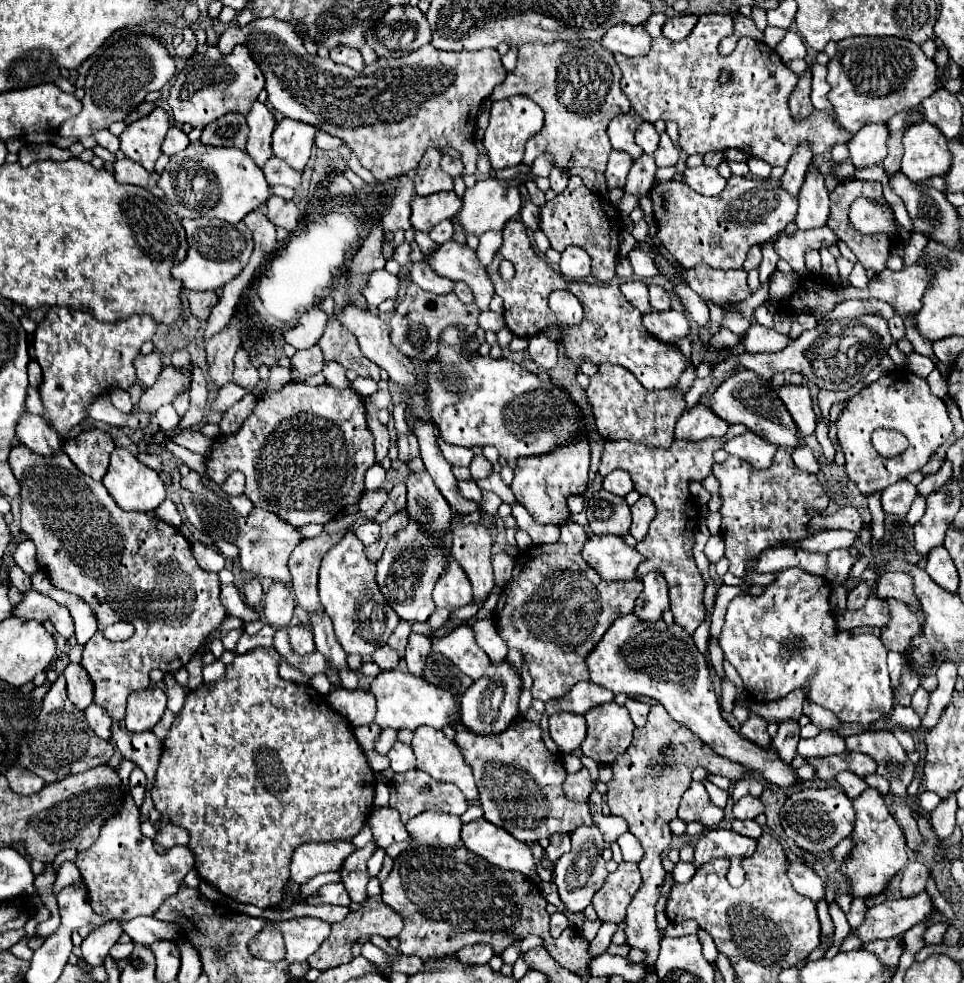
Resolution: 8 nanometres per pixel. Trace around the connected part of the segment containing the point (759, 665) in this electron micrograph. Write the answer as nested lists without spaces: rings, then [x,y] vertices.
[[[796,567],[780,571],[776,579],[766,585],[762,595],[740,595],[728,605],[726,623],[720,633],[720,647],[724,651],[724,659],[736,667],[744,681],[744,689],[754,701],[776,701],[794,689],[807,687],[806,698],[832,711],[838,721],[870,725],[888,717],[892,711],[892,687],[886,669],[888,649],[876,635],[852,635],[850,631],[838,631],[836,619],[830,611],[830,591],[832,589],[824,577],[810,575]]]

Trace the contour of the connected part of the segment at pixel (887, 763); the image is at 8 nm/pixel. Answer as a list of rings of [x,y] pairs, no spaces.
[[[871,729],[846,737],[848,751],[870,755],[877,763],[877,773],[886,777],[894,795],[904,797],[914,811],[922,817],[918,799],[908,795],[908,785],[914,779],[914,763],[906,757],[906,751],[888,729]]]

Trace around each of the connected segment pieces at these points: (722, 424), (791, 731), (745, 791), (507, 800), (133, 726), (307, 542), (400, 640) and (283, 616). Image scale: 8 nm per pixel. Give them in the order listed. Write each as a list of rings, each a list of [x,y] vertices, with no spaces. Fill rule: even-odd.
[[[696,405],[686,409],[676,423],[676,439],[684,441],[702,441],[706,437],[724,437],[728,431],[728,423],[716,417],[710,407]]]
[[[784,721],[778,727],[776,737],[772,739],[772,747],[776,749],[778,757],[782,757],[782,761],[786,761],[786,765],[790,765],[792,759],[796,757],[798,741],[800,741],[800,725],[798,725],[798,721]]]
[[[746,775],[746,777],[742,777],[742,779],[736,783],[736,787],[734,787],[734,791],[732,791],[732,799],[738,801],[738,799],[742,799],[744,795],[760,797],[760,793],[762,793],[762,783],[756,781],[752,775]]]
[[[516,717],[510,723],[510,727],[498,735],[470,733],[470,729],[466,729],[460,721],[454,721],[452,729],[456,731],[454,743],[458,743],[458,749],[462,751],[464,761],[474,771],[476,787],[480,793],[480,805],[484,809],[484,817],[490,823],[506,829],[510,835],[514,835],[516,839],[520,839],[524,843],[534,843],[542,837],[550,839],[554,833],[572,833],[580,825],[592,825],[588,803],[576,803],[576,801],[568,801],[564,797],[562,783],[566,779],[566,771],[564,771],[562,759],[556,753],[546,749],[544,741],[542,741],[540,725],[536,725],[524,717]]]
[[[148,687],[134,691],[128,697],[126,707],[126,729],[130,733],[152,731],[166,711],[166,693],[160,687]]]
[[[322,533],[320,537],[314,539],[304,539],[300,545],[290,553],[290,573],[292,573],[292,585],[294,585],[294,595],[300,607],[306,611],[320,611],[322,603],[318,597],[318,569],[322,555],[332,549],[344,533]]]
[[[400,621],[400,625],[394,629],[394,633],[392,633],[390,639],[388,639],[388,645],[390,645],[392,649],[396,649],[400,655],[402,655],[404,649],[406,649],[408,635],[410,635],[410,627],[412,627],[410,621]]]
[[[278,581],[270,583],[270,589],[266,591],[262,605],[264,605],[264,617],[274,629],[288,627],[294,615],[294,599],[292,591],[286,585]]]

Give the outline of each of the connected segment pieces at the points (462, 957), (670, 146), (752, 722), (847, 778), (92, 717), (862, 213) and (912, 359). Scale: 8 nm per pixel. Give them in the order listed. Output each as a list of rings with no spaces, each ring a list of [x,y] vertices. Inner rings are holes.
[[[472,945],[472,947],[464,947],[456,953],[456,959],[460,963],[468,963],[468,965],[474,965],[474,963],[488,963],[492,959],[492,951],[488,945]]]
[[[662,133],[662,135],[660,135],[660,145],[658,145],[658,151],[654,153],[654,159],[656,159],[656,165],[658,165],[658,167],[676,165],[676,161],[678,161],[678,149],[676,149],[674,143],[670,141],[668,133]]]
[[[750,715],[750,719],[740,727],[740,735],[760,747],[770,747],[770,735],[766,731],[766,721],[762,721],[762,717]]]
[[[848,771],[838,773],[836,781],[838,781],[838,785],[846,791],[846,795],[848,795],[850,799],[860,797],[860,795],[862,795],[862,791],[868,787],[868,785],[866,785],[866,781],[864,781],[862,777],[858,777],[858,775],[854,775],[854,773],[848,773]]]
[[[92,703],[84,713],[86,713],[86,719],[88,719],[92,731],[94,731],[100,739],[106,739],[106,741],[108,741],[108,739],[110,739],[110,727],[112,727],[110,715],[108,715],[100,705],[96,705],[96,703]]]
[[[856,199],[850,207],[850,225],[862,235],[888,235],[902,243],[910,239],[910,233],[898,225],[894,213],[888,205],[870,201],[870,199]]]
[[[912,353],[912,355],[908,357],[908,369],[910,369],[914,375],[918,375],[918,377],[926,379],[926,377],[932,373],[934,363],[932,363],[928,357],[924,357],[924,355]]]

